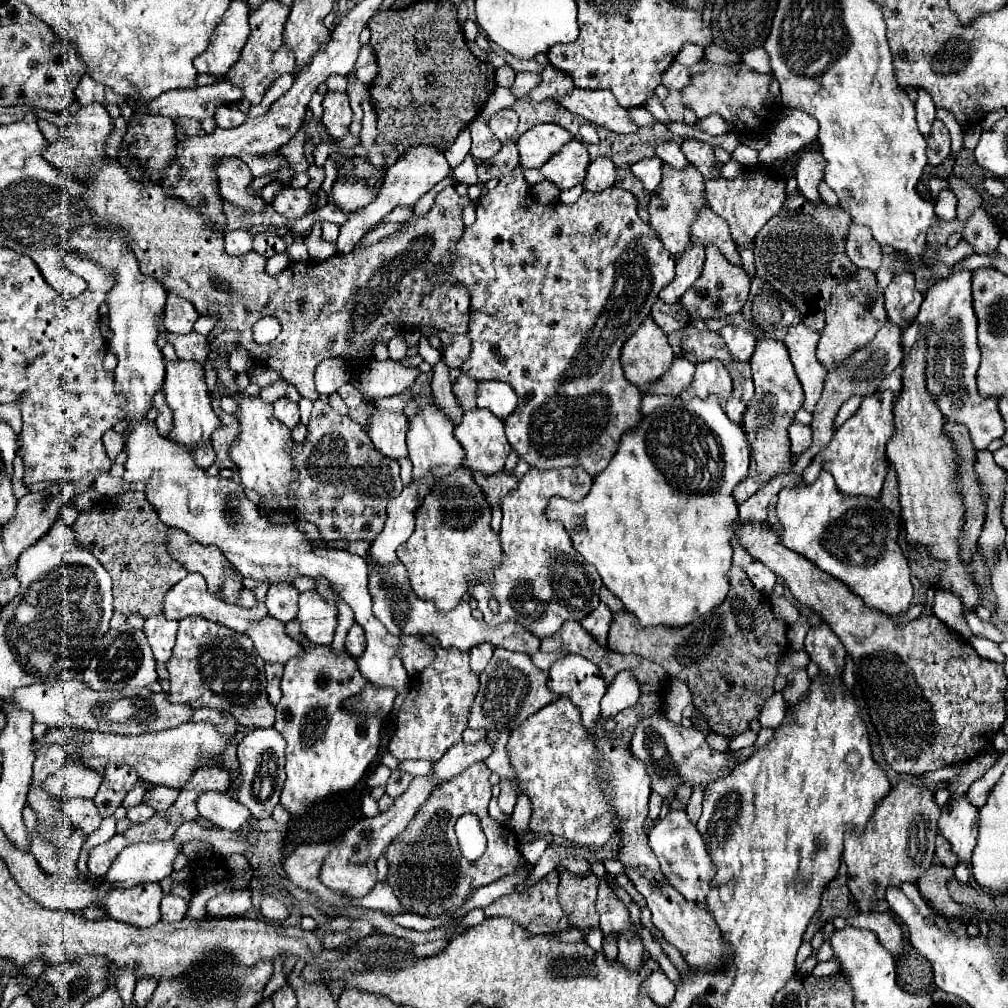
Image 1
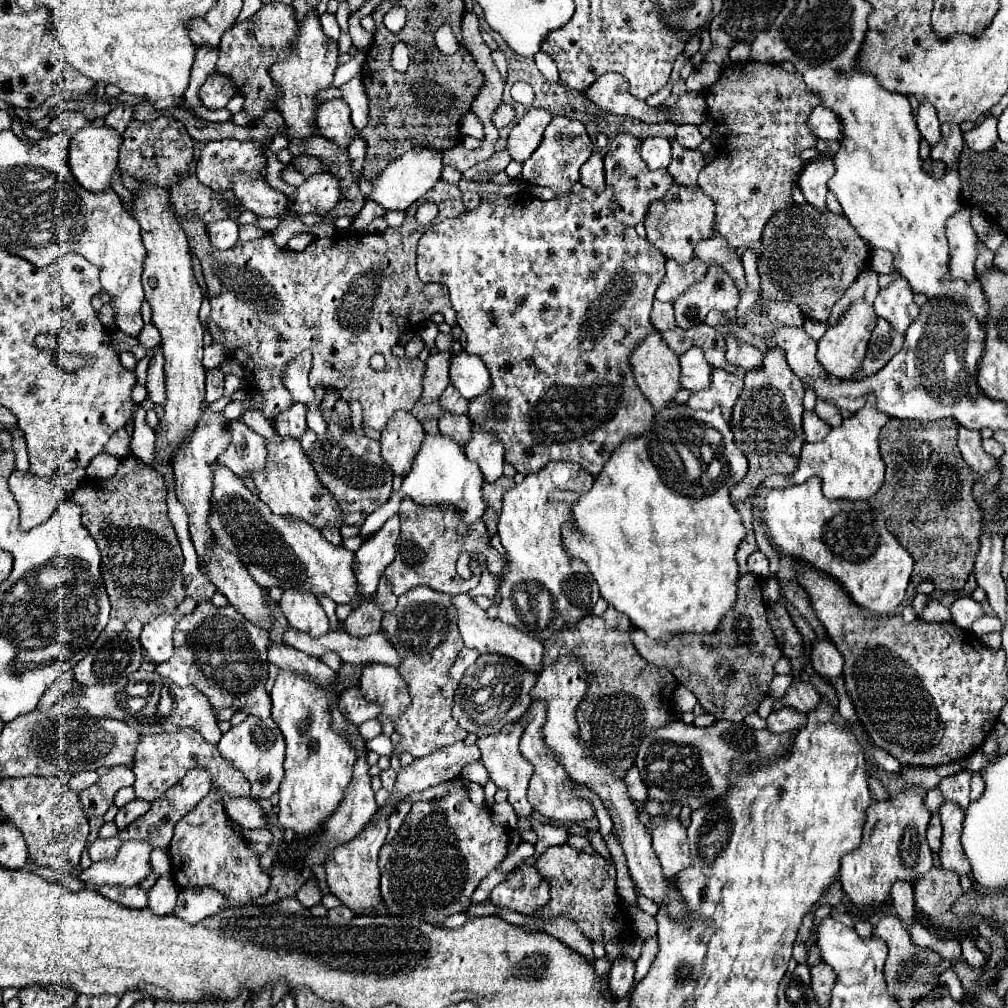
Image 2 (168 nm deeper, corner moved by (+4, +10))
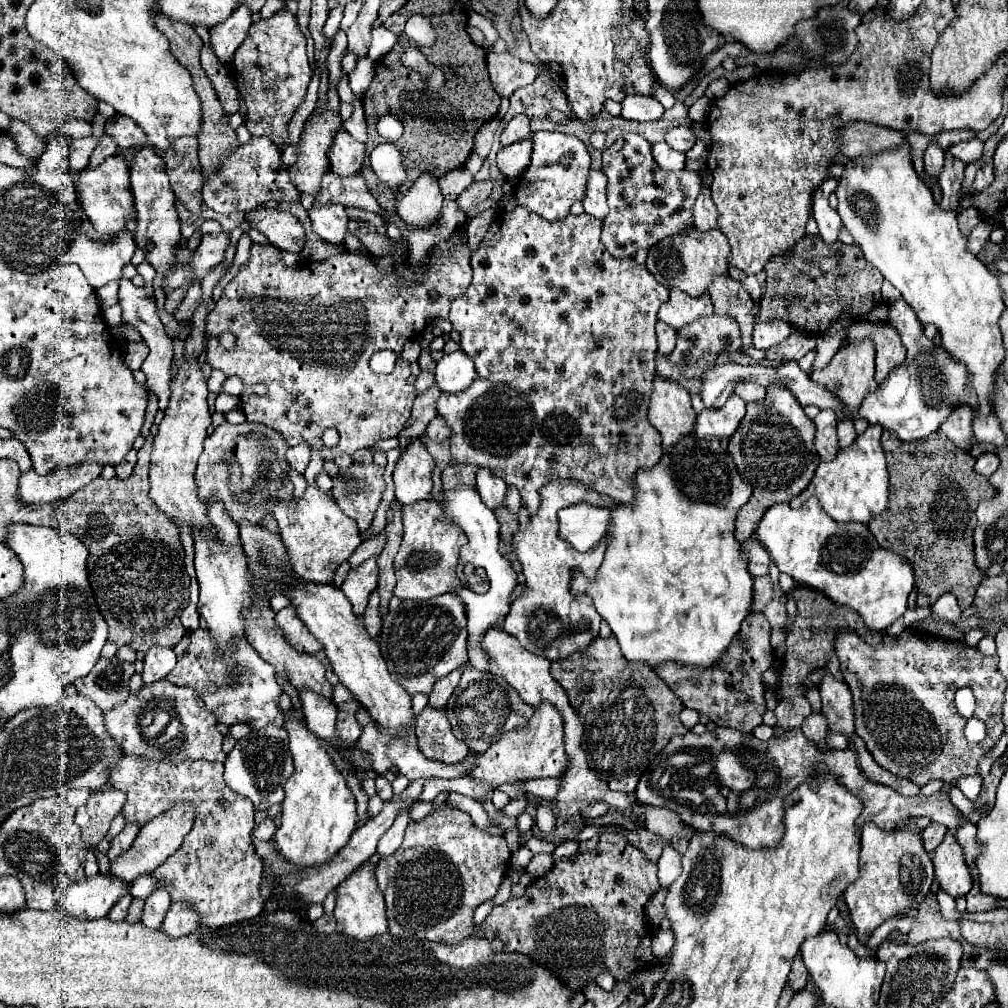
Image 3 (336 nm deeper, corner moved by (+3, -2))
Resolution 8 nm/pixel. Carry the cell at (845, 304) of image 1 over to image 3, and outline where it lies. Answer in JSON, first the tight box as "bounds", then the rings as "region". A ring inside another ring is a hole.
{"bounds":[811,339,877,411],"region":[[[857,339],[857,341],[845,343],[835,353],[831,363],[825,369],[815,371],[811,375],[811,379],[815,383],[823,385],[829,393],[833,393],[847,411],[857,411],[859,405],[863,403],[865,395],[869,395],[871,391],[877,389],[877,381],[873,375],[875,375],[875,345],[869,339]]]}

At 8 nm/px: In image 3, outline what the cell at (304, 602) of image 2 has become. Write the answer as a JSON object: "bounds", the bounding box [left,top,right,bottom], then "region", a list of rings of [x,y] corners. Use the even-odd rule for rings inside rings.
{"bounds":[275,605,323,655],"region":[[[289,605],[285,609],[281,609],[275,617],[277,627],[281,629],[283,637],[301,653],[309,653],[315,655],[323,649],[323,645],[309,633],[309,629],[303,625],[303,621],[297,617],[295,609]]]}

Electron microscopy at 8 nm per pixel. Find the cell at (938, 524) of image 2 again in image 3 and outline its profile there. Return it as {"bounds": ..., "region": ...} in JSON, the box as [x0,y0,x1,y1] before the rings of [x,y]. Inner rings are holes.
{"bounds":[869,431,995,609],"region":[[[883,431],[881,445],[887,455],[887,467],[891,477],[889,509],[883,515],[871,519],[869,531],[875,535],[879,545],[883,545],[885,549],[891,549],[893,553],[899,553],[913,565],[913,571],[917,577],[917,589],[919,589],[919,595],[917,595],[919,607],[933,605],[937,597],[951,591],[957,597],[959,607],[967,609],[973,603],[977,585],[983,581],[983,575],[977,569],[975,555],[973,555],[975,509],[979,501],[995,495],[993,487],[989,485],[985,477],[975,473],[973,469],[975,459],[967,451],[961,451],[961,447],[951,443],[941,431],[935,431],[933,435],[929,435],[929,439],[917,439],[917,443],[905,443],[897,439],[893,431]]]}

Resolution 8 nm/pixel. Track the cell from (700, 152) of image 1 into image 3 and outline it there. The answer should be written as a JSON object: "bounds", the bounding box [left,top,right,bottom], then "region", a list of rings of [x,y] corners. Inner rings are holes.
{"bounds":[665,127,695,153],"region":[[[673,127],[667,135],[665,135],[665,141],[669,143],[669,147],[673,147],[675,151],[683,151],[687,153],[693,143],[695,143],[695,135],[691,131],[691,127]]]}

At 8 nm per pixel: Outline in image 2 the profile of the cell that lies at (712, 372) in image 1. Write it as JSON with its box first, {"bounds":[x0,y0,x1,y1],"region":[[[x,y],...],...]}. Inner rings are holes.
{"bounds":[688,367,744,409],"region":[[[712,367],[712,375],[710,375],[710,387],[704,391],[694,391],[688,399],[688,407],[692,409],[712,409],[716,403],[722,409],[732,409],[740,391],[742,391],[744,383],[718,367]]]}

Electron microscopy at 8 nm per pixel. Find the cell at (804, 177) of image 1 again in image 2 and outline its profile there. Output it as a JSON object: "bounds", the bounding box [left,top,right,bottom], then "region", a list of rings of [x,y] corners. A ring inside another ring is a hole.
{"bounds":[798,155,834,209],"region":[[[820,155],[804,165],[802,173],[798,175],[798,187],[802,189],[806,201],[816,209],[826,209],[826,193],[828,193],[828,179],[834,175],[834,163],[830,157]]]}

